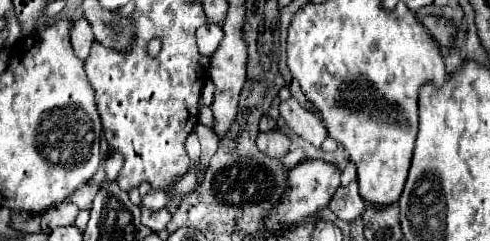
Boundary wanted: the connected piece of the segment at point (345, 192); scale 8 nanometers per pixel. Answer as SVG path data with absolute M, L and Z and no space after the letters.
M350 182L348 186L340 186L336 190L336 194L332 196L328 208L340 220L344 220L344 222L350 222L350 220L360 218L362 212L364 212L364 200L358 194L358 184L356 182Z

